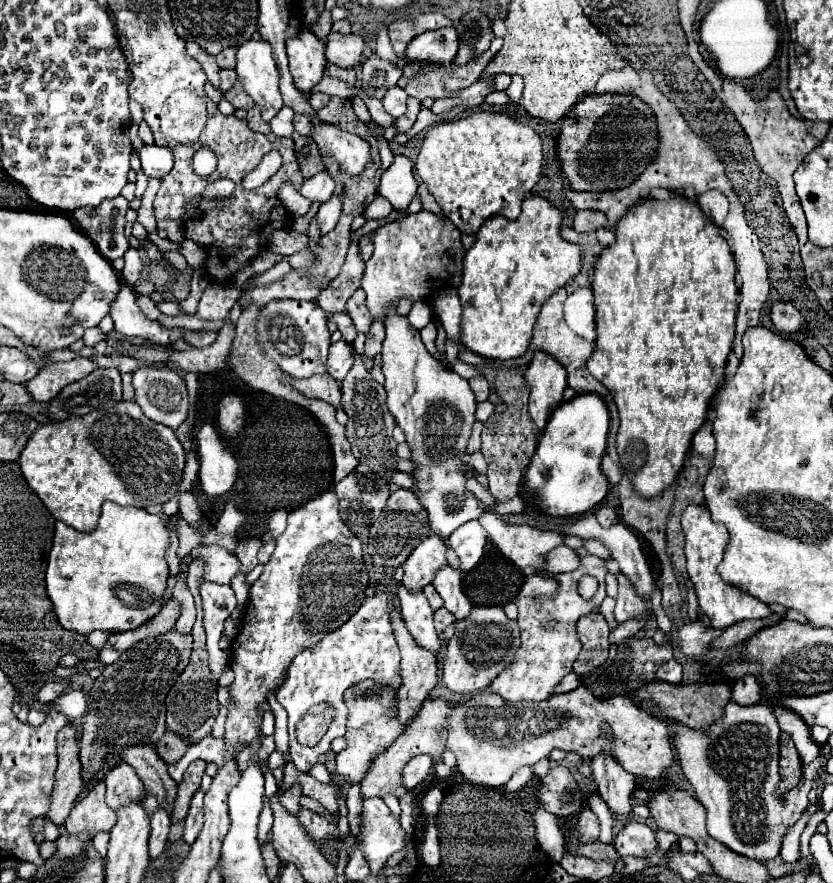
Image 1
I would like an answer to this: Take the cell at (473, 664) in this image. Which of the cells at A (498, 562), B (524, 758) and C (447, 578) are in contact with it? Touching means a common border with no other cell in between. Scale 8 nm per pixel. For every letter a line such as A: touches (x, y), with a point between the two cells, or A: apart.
A: touches (487, 605)
B: touches (474, 693)
C: touches (466, 617)

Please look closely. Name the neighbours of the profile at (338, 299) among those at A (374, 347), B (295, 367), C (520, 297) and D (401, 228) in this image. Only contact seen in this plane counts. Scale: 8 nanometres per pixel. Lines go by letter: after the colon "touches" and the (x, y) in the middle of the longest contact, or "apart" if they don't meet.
A: apart
B: touches (321, 307)
C: apart
D: touches (363, 274)

